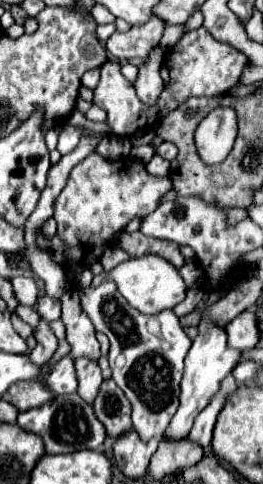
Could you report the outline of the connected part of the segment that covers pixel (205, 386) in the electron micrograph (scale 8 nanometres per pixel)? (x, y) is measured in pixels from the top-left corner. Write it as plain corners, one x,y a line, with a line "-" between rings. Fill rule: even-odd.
203,318
197,328
199,328
199,334
193,340
193,346
185,358
185,372
183,372
183,380
181,380
181,404
165,432
167,438
183,438
189,434
197,414
209,404
213,394
217,394
221,380
227,374
231,374
233,366
241,360
241,352
227,346
227,334
219,324
215,324
209,318

